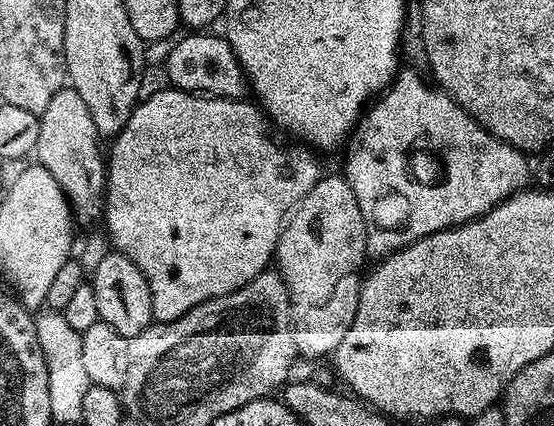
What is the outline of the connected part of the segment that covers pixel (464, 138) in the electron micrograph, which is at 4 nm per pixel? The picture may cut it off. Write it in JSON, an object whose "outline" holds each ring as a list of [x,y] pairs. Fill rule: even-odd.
{"outline":[[[399,70],[394,82],[369,104],[349,136],[344,177],[352,185],[352,193],[356,193],[356,201],[360,201],[360,213],[366,226],[367,256],[392,255],[405,247],[413,247],[416,241],[430,238],[432,233],[458,229],[464,223],[476,221],[505,199],[517,196],[527,186],[526,178],[531,178],[532,167],[526,164],[527,156],[523,152],[485,131],[451,95],[427,83],[414,71]],[[426,131],[430,131],[430,139],[434,139],[434,143],[442,147],[442,155],[446,155],[450,179],[446,179],[442,187],[414,187],[414,183],[406,183],[406,171],[402,171],[402,151],[406,151],[406,143],[418,139],[418,135],[426,135]]]}

